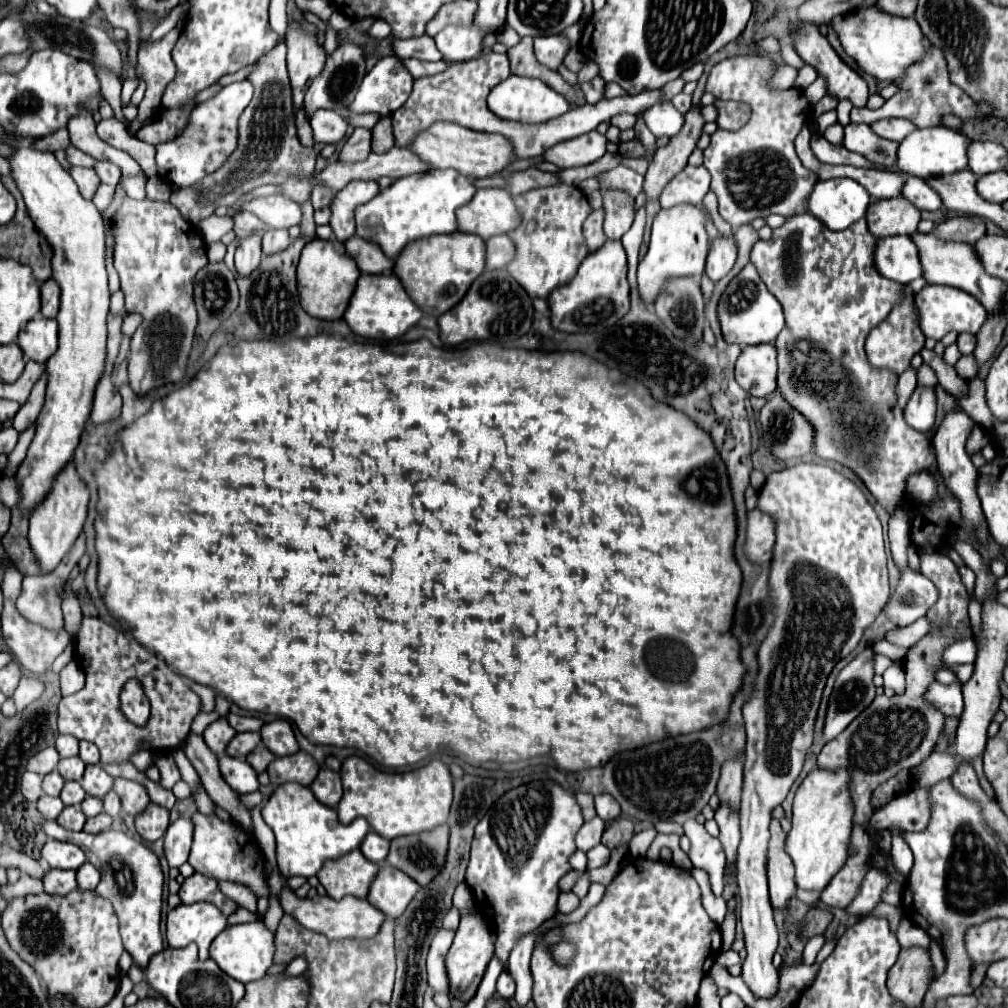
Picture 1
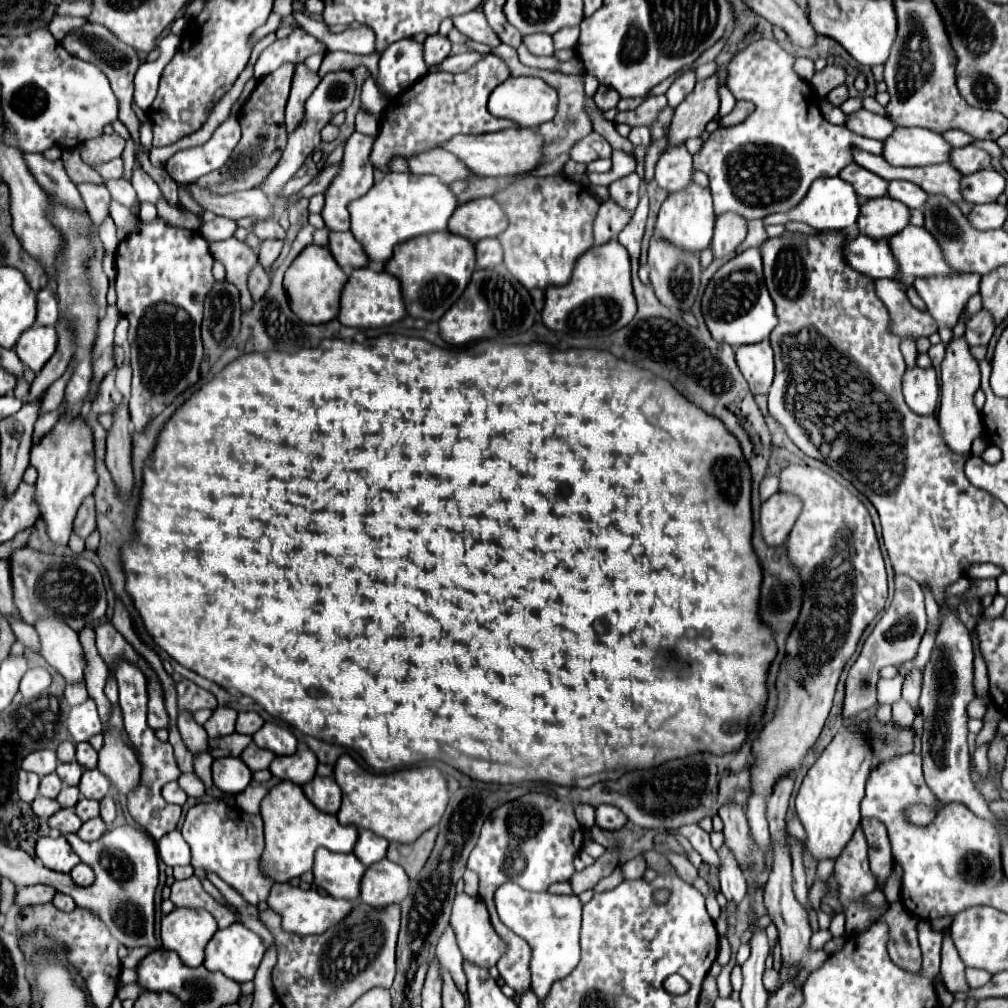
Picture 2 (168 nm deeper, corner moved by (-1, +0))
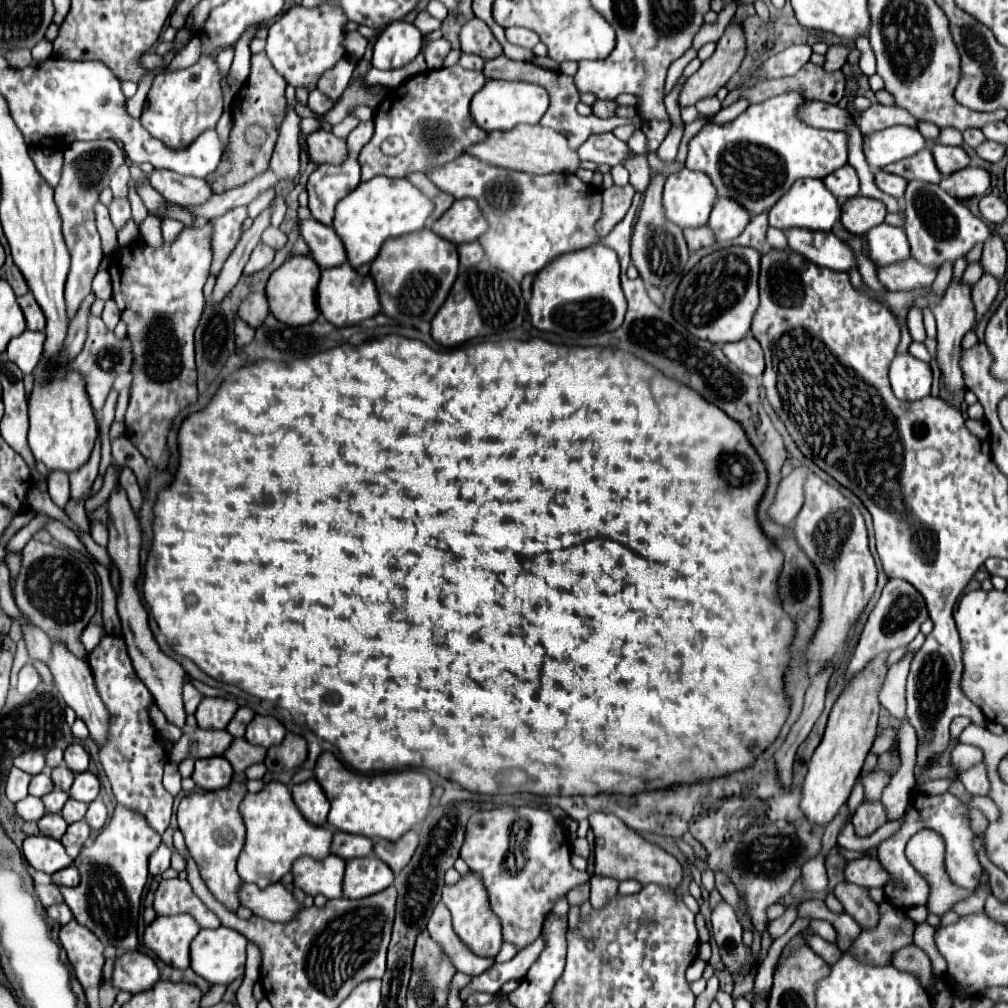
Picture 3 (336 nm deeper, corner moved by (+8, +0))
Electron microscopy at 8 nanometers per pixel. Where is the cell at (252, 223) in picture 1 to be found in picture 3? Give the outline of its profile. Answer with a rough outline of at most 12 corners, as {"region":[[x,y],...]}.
{"region":[[275,226],[263,232],[261,242],[277,250],[287,244],[287,236]]}

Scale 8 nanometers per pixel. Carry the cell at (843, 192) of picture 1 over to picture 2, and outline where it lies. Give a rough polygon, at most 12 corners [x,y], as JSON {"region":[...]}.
{"region":[[838,176],[812,182],[804,202],[764,224],[804,222],[818,232],[856,224],[860,202]]}

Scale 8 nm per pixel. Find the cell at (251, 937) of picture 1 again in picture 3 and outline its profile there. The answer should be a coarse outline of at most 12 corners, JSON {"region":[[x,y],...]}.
{"region":[[233,928],[201,930],[191,968],[209,984],[245,972],[247,938]]}

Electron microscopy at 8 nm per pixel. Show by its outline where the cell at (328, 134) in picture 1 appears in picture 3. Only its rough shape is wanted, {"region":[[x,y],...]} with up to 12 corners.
{"region":[[325,130],[309,134],[309,158],[339,164],[347,154],[345,140]]}

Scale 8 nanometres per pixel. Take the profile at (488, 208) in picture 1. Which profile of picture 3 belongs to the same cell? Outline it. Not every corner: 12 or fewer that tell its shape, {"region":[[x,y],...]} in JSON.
{"region":[[473,198],[457,200],[431,226],[453,244],[489,228]]}

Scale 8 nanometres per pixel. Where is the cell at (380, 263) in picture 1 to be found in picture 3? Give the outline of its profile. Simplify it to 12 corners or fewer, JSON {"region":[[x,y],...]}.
{"region":[[299,222],[299,232],[321,268],[347,262],[345,246],[331,226]]}

